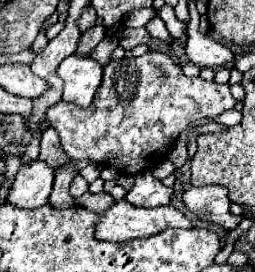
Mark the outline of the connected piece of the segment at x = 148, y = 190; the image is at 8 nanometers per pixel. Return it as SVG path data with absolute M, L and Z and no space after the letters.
M141 172L139 176L135 176L135 188L125 198L135 206L157 208L157 206L167 206L171 194L173 190L155 180L151 172Z

